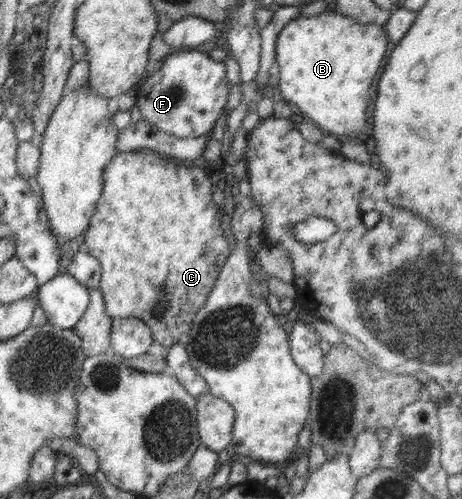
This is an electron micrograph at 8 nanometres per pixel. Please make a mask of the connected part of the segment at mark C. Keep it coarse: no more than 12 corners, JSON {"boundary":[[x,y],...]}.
{"boundary":[[117,153],[83,232],[111,318],[187,339],[230,253],[210,170]]}

